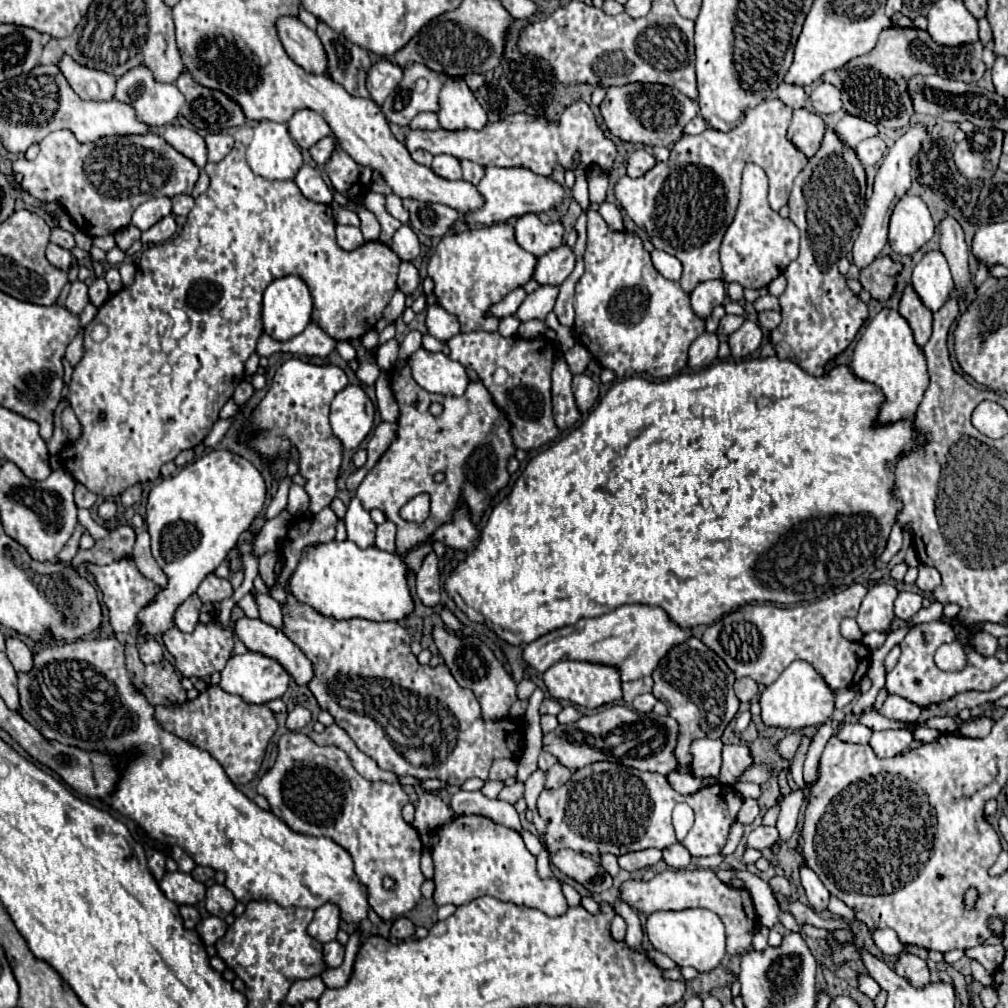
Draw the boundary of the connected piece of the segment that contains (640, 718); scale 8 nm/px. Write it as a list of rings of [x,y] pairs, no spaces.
[[[614,704],[592,716],[582,716],[572,726],[558,726],[558,730],[552,730],[542,738],[542,744],[544,750],[556,756],[556,760],[570,770],[578,770],[598,760],[608,760],[666,776],[670,770],[676,770],[676,738],[678,724],[674,722],[674,718],[656,716],[654,712],[638,714],[628,706]]]

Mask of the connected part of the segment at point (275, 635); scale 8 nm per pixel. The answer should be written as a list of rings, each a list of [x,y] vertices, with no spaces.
[[[242,618],[238,620],[236,634],[252,652],[260,652],[280,662],[296,684],[308,684],[312,680],[312,662],[282,630],[274,630],[274,626],[264,624],[262,620]]]

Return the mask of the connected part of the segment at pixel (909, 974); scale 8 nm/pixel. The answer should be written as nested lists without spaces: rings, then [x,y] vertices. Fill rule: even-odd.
[[[900,954],[894,970],[896,970],[898,976],[906,978],[916,988],[926,988],[930,984],[930,970],[928,970],[926,962],[918,956]]]

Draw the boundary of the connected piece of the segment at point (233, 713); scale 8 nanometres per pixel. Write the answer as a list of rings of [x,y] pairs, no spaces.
[[[208,686],[196,700],[186,700],[184,704],[156,706],[154,718],[166,732],[206,750],[212,758],[216,758],[236,786],[248,784],[256,778],[266,746],[276,732],[276,718],[268,706],[250,706],[242,702],[242,698],[224,692],[220,686]]]

